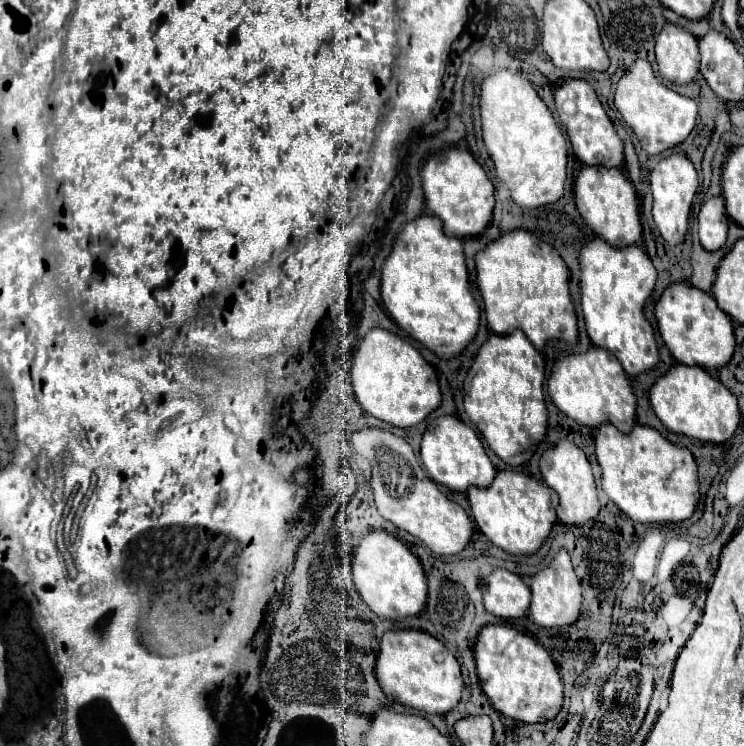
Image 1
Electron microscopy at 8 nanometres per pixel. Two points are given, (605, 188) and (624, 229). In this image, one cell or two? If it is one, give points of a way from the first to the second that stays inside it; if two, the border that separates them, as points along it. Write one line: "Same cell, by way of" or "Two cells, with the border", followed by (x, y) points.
Same cell, by way of (631, 223)

